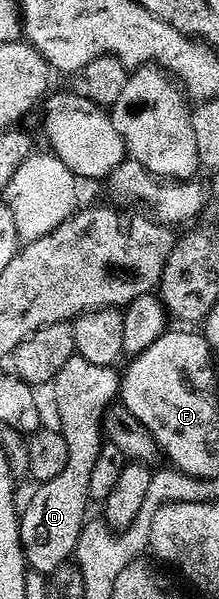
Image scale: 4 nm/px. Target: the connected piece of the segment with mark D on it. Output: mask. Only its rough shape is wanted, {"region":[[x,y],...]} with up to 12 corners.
{"region":[[65,360],[55,377],[69,460],[19,516],[28,567],[52,574],[88,517],[115,366]]}

